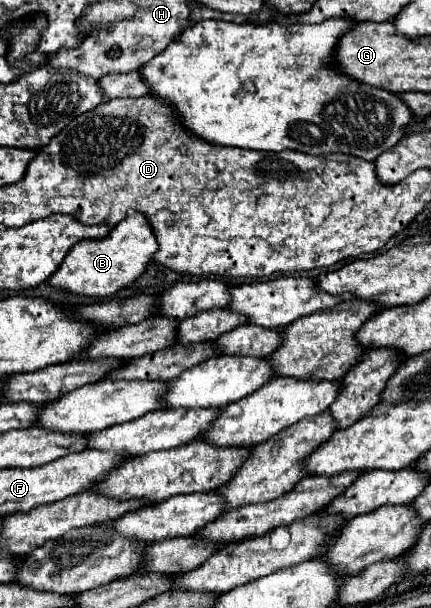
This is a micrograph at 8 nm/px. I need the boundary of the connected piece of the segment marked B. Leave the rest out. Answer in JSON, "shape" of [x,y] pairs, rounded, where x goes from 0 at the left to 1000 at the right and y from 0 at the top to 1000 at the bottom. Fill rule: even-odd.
{"shape":[[[302,345],[297,355],[260,375],[260,382],[232,395],[186,395],[144,428],[139,441],[111,457],[121,474],[162,480],[195,490],[255,490],[274,477],[306,467],[348,431],[353,418],[367,411],[357,382],[343,362]]]}

